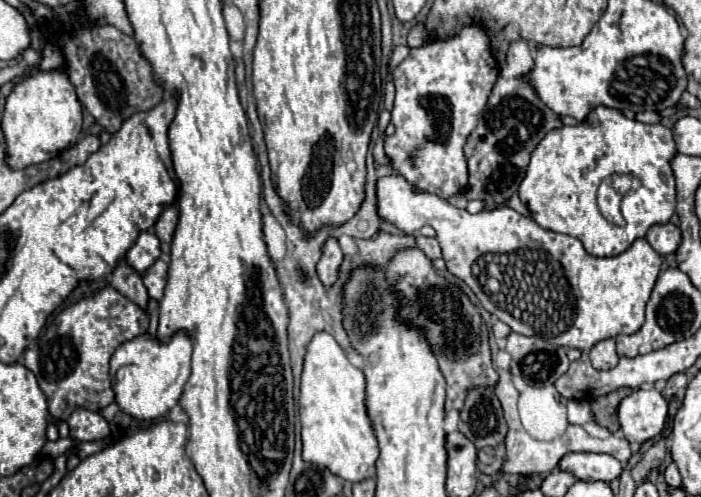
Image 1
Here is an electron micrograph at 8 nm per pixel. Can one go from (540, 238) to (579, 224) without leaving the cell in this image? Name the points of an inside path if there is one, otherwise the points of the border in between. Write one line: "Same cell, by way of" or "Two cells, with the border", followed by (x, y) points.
Two cells, with the border (531, 217), (545, 230), (568, 234), (573, 236), (573, 238), (578, 238), (591, 256), (599, 258), (618, 256), (625, 252), (635, 240), (644, 237)

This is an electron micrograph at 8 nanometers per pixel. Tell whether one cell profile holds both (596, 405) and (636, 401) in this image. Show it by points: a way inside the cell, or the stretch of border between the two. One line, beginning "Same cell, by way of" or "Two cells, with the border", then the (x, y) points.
Two cells, with the border (620, 428), (620, 422), (618, 419), (619, 404), (621, 403), (621, 400), (625, 398), (625, 396), (628, 396), (631, 392), (634, 391)

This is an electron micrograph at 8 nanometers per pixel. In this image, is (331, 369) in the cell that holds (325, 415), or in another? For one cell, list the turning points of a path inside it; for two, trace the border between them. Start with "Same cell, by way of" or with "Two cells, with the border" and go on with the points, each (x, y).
Same cell, by way of (322, 392)

